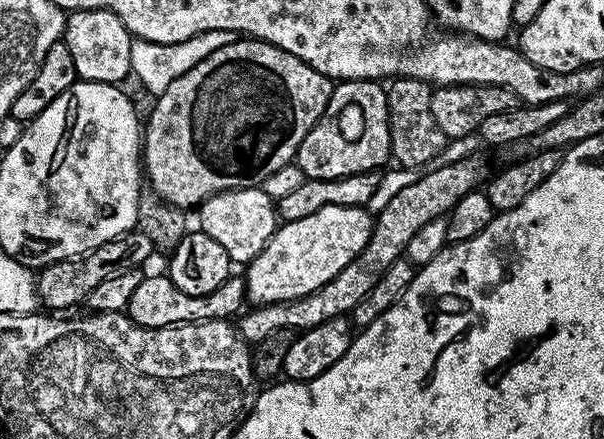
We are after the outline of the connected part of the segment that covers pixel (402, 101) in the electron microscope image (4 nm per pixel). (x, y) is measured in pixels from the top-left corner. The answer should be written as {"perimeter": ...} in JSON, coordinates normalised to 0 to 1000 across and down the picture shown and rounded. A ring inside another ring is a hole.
{"perimeter":[[[657,175],[642,187],[637,223],[644,244],[644,344],[659,378],[702,387],[715,378],[738,339],[737,303],[727,298],[727,280],[720,280],[720,262],[714,262],[717,205],[719,196],[709,185],[685,175]]]}

